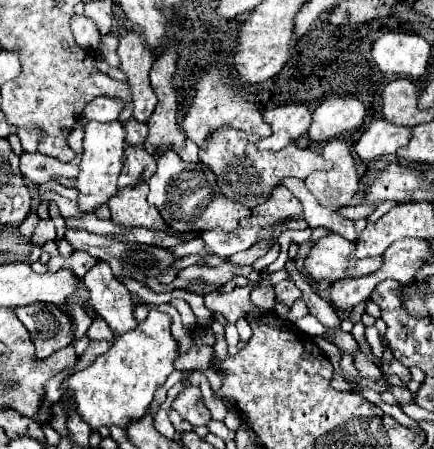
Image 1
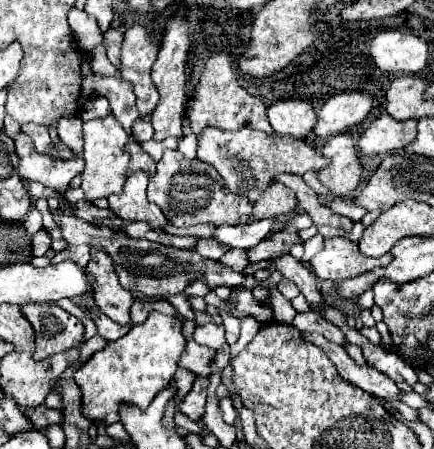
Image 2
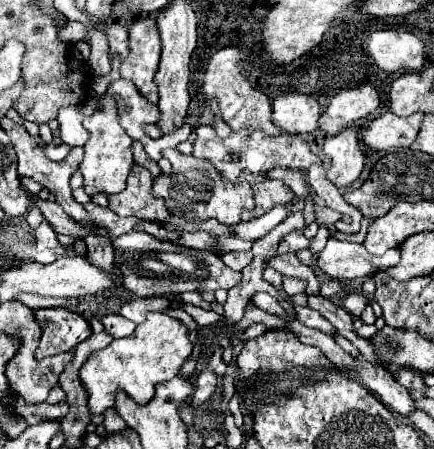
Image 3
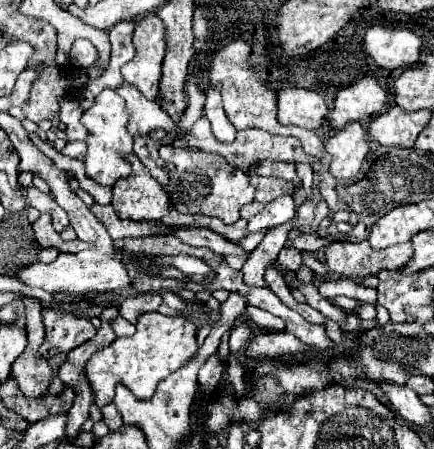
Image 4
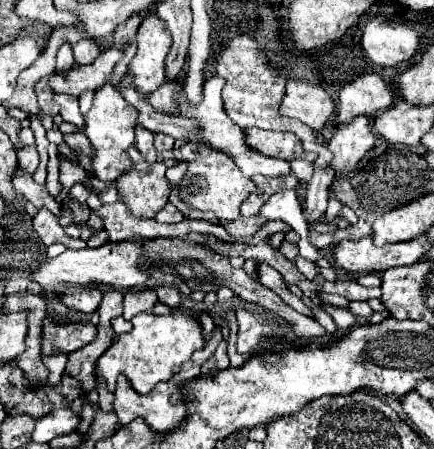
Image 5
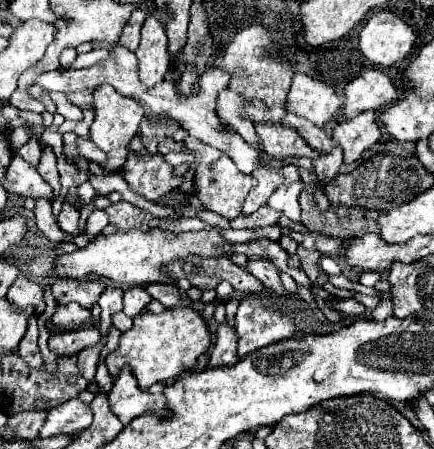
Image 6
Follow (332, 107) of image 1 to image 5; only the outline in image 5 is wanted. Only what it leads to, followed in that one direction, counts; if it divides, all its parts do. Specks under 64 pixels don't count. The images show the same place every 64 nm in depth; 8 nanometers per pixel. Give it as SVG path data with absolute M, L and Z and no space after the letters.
M376 72L362 74L340 90L336 102L336 120L340 124L348 124L356 116L374 118L380 110L392 106L392 102L394 94L386 88L384 80Z

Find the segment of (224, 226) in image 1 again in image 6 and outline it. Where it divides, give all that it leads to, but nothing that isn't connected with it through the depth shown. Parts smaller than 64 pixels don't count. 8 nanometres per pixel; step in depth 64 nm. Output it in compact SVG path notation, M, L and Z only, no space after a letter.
M192 136L184 138L184 146L194 154L192 192L198 196L202 206L210 212L216 212L216 214L228 218L228 220L240 216L242 202L244 202L246 194L250 192L250 188L256 186L256 178L244 176L236 168L236 164L232 164L232 160L228 160L228 156L224 156L224 152L220 152L216 148L208 148L208 144L200 144L200 140L196 140Z

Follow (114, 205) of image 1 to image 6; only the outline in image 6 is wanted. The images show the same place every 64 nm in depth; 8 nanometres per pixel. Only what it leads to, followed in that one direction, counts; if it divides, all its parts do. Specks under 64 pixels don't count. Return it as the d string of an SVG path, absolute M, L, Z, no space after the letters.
M136 136L130 144L130 156L126 160L122 176L138 196L154 204L184 182L184 176L172 176L172 166L164 162L160 154L146 152L140 142L140 136Z

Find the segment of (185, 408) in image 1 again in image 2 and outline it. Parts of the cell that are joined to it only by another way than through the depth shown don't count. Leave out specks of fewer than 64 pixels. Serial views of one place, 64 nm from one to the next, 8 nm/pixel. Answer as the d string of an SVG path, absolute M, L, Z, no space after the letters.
M198 378L192 386L192 390L182 398L180 402L180 412L188 416L190 420L198 422L204 416L204 406L206 406L206 388L208 388L208 378Z

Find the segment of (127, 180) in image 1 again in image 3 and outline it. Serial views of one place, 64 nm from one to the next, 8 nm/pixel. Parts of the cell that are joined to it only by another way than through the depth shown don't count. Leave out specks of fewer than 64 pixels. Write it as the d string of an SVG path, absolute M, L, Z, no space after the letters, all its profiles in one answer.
M132 142L130 148L132 148L132 152L134 152L134 164L148 168L152 176L158 176L158 174L160 174L160 166L158 166L154 160L148 158L148 154L142 150L142 144L140 144L140 142Z

